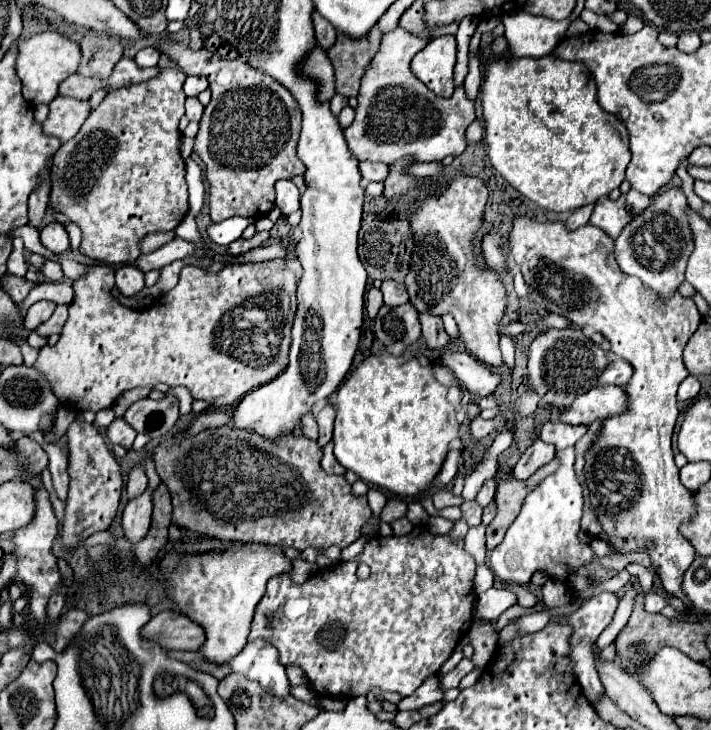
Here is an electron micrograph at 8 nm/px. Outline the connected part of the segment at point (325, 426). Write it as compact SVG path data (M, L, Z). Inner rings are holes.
M328 402L328 404L320 410L320 414L316 416L318 428L320 428L320 438L318 438L318 444L320 444L320 446L326 446L326 444L332 440L332 424L334 424L334 416L336 416L334 410L336 410L336 408L332 408L332 404Z

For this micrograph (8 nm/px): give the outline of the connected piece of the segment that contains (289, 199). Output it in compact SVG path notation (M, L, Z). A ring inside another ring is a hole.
M290 180L276 182L276 206L282 210L284 216L300 210L300 192Z

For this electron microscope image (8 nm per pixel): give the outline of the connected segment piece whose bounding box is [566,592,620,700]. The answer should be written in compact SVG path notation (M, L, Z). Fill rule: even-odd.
M600 592L600 594L590 596L588 600L584 600L574 612L566 614L566 622L572 628L572 636L570 636L570 662L572 662L572 672L576 674L578 682L582 684L588 700L598 698L604 692L604 688L600 684L600 678L598 678L598 672L596 672L592 646L596 644L596 640L602 634L602 630L606 626L610 626L612 618L614 618L614 612L618 608L618 602L620 602L620 598L614 592Z

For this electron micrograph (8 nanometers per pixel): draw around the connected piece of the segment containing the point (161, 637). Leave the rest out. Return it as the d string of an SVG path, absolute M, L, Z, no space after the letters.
M160 612L140 630L146 640L160 644L164 650L198 650L204 642L204 630L180 612Z

